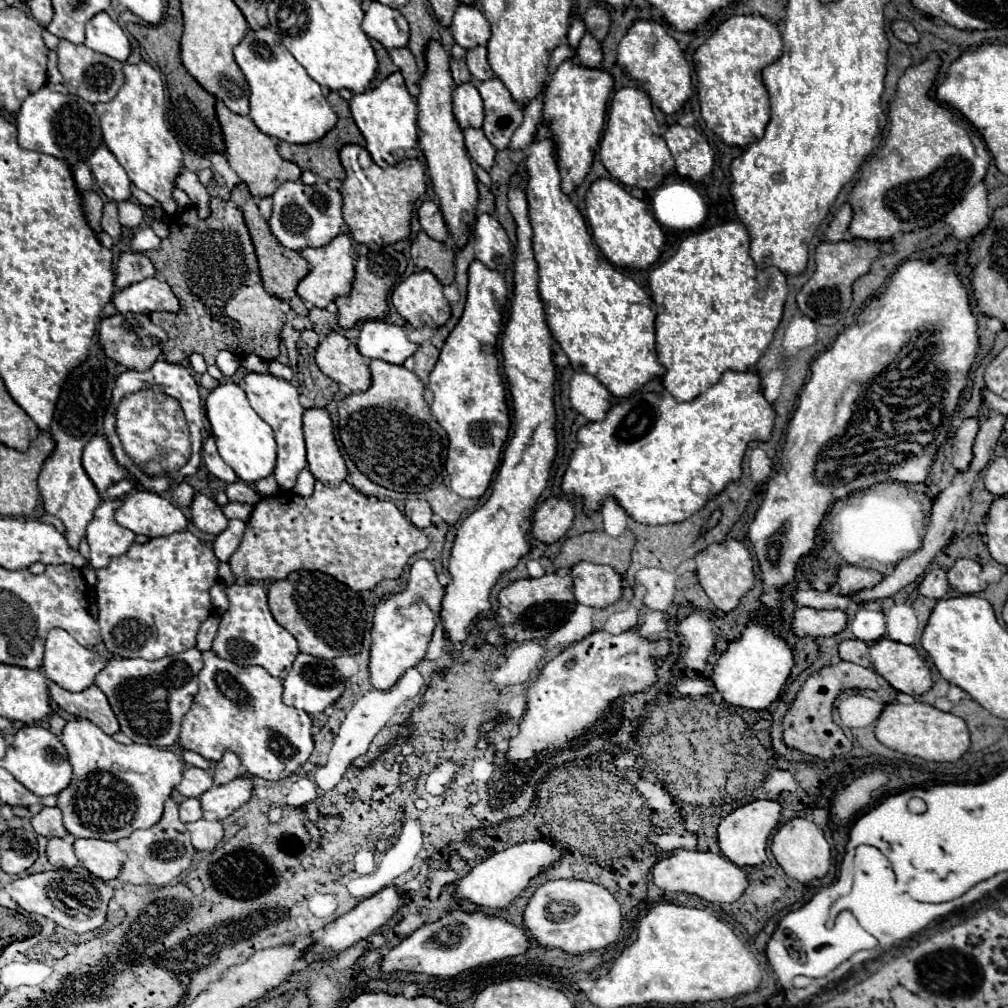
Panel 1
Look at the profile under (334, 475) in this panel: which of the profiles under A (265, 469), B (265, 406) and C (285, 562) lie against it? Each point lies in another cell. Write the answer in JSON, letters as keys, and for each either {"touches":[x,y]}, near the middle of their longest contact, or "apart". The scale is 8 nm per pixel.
{"A":"apart","B":{"touches":[304,439]},"C":{"touches":[327,485]}}

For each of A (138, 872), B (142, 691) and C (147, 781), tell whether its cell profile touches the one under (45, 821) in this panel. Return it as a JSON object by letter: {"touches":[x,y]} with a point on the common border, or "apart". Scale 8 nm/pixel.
{"A":"apart","B":"apart","C":{"touches":[62,820]}}

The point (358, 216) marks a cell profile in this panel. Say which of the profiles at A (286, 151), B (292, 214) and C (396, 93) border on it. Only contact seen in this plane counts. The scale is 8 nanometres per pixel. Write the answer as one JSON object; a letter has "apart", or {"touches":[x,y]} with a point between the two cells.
{"A":{"touches":[339,157]},"B":{"touches":[341,206]},"C":{"touches":[378,164]}}

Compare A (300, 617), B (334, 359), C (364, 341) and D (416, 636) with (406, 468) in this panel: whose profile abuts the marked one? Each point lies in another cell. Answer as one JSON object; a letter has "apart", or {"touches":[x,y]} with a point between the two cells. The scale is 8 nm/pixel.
{"A":"apart","B":{"touches":[370,379]},"C":{"touches":[386,361]},"D":"apart"}

